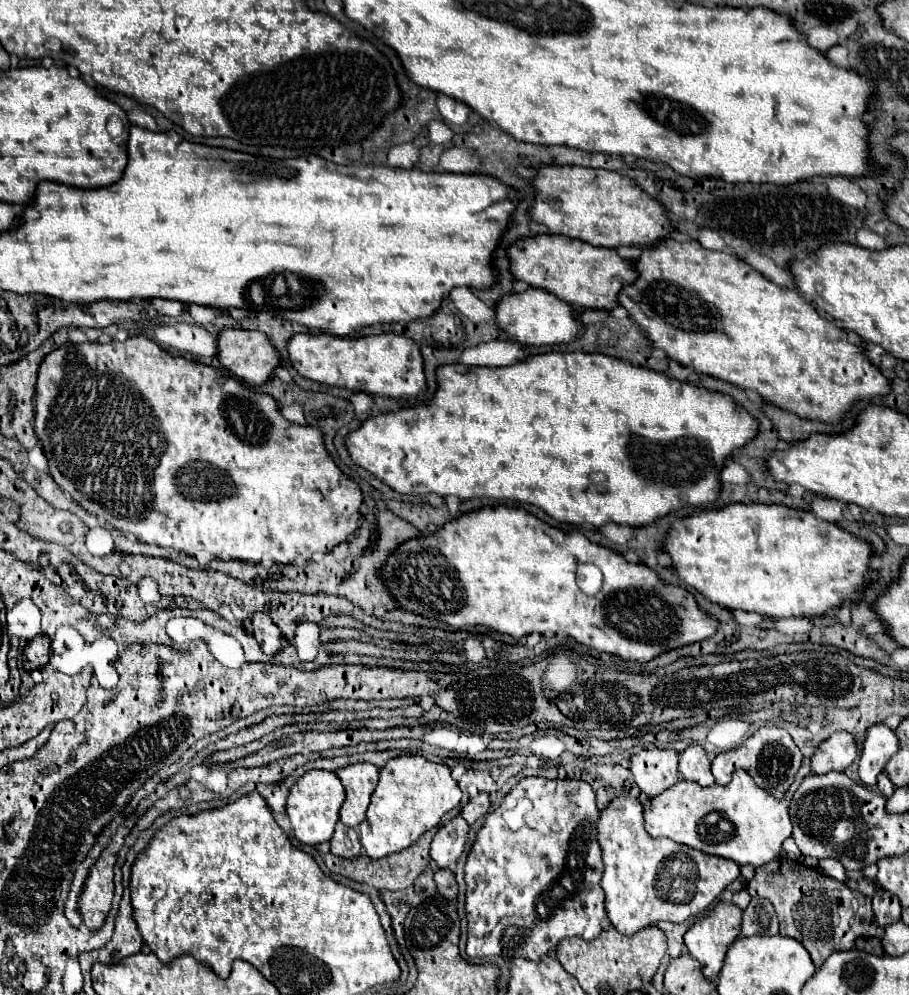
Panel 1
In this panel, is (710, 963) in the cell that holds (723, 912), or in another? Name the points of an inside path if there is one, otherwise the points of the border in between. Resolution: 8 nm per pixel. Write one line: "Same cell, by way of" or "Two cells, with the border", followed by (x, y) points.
Same cell, by way of (706, 925)

